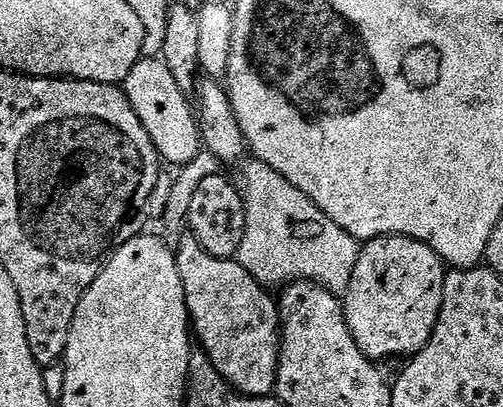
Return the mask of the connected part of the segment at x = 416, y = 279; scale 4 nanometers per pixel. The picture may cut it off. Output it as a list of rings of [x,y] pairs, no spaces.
[[[382,236],[366,241],[359,249],[353,278],[342,297],[343,313],[353,334],[353,342],[357,342],[359,349],[376,362],[384,362],[390,356],[410,358],[421,351],[433,334],[433,326],[437,326],[444,275],[443,260],[432,248],[425,246],[425,242],[408,236]]]

